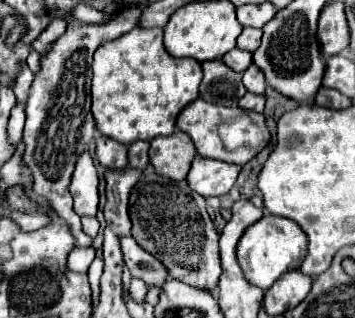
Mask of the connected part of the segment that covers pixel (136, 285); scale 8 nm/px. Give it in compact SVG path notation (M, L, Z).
M131 280L131 288L129 288L129 292L131 292L131 298L133 298L135 302L145 302L147 286L145 286L141 280Z

